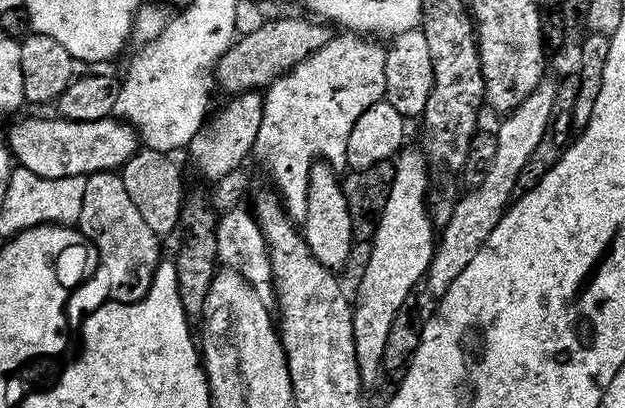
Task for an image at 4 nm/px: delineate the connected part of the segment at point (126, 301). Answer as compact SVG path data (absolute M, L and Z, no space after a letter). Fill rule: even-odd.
M118 173L93 174L87 179L78 229L93 247L97 265L82 286L70 291L67 305L71 315L82 320L108 303L129 306L132 302L143 301L159 269L161 238L141 220L141 212L137 212L137 204L129 200L129 192L125 192L125 184Z

